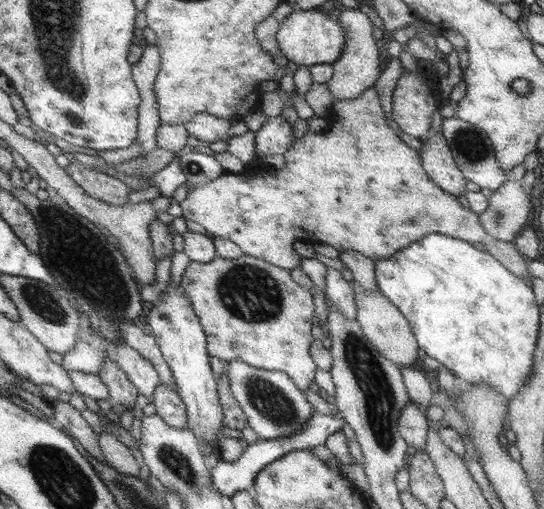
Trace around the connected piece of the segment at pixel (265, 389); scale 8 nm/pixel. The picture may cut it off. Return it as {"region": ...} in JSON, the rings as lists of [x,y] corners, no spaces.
{"region":[[[239,360],[227,362],[227,369],[225,374],[229,376],[234,397],[241,404],[258,440],[273,440],[297,434],[310,422],[314,409],[305,397],[305,392],[286,373],[251,367]]]}

